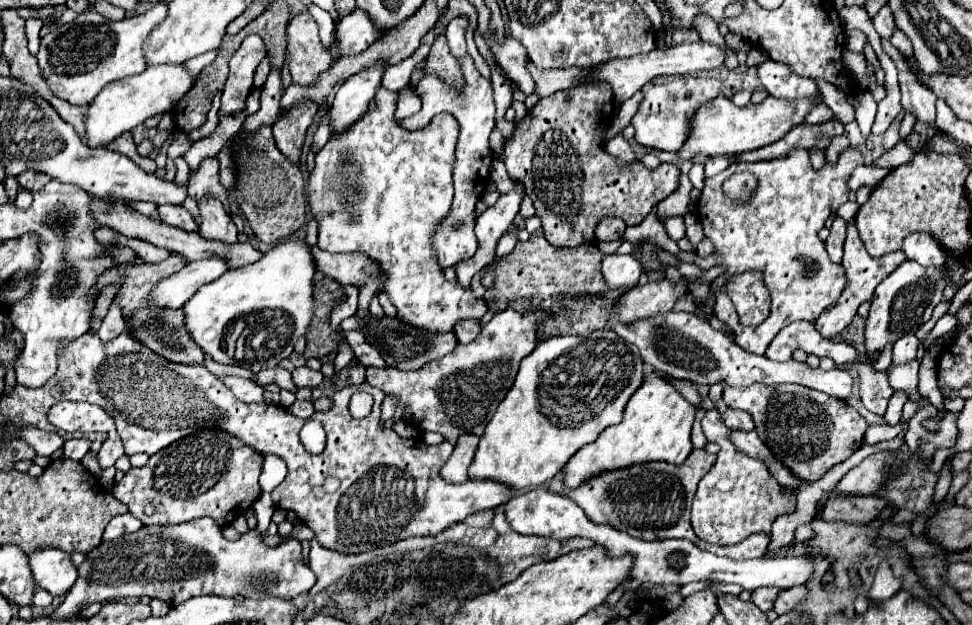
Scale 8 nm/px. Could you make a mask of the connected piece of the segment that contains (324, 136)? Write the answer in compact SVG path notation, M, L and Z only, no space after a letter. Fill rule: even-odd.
M328 116L324 120L324 124L320 124L318 132L314 134L314 142L312 142L312 152L320 152L324 148L324 144L330 140L330 126L328 126Z

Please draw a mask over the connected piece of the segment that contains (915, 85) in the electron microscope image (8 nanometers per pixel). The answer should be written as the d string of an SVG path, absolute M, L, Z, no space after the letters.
M882 40L882 48L896 62L904 110L914 114L916 120L934 128L934 124L936 124L936 106L934 106L936 94L932 90L928 90L926 86L922 86L922 82L918 82L918 78L914 78L914 74L910 74L910 70L906 70L904 56L888 40Z

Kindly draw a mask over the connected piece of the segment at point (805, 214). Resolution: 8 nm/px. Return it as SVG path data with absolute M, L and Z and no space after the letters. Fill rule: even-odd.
M860 146L856 148L848 148L844 152L838 154L836 164L826 162L824 168L814 170L810 160L808 160L808 150L794 150L792 154L788 154L788 158L782 160L768 160L768 162L752 162L752 164L730 164L726 170L722 170L718 176L706 178L704 190L700 200L696 202L696 210L700 216L700 222L704 226L704 234L706 238L714 244L714 256L718 260L718 266L724 266L724 272L710 284L710 288L716 294L716 306L714 306L714 314L718 320L726 322L730 326L730 330L736 336L736 344L740 348L744 348L746 352L752 354L764 354L768 344L772 342L772 338L790 322L796 320L816 320L820 316L820 312L828 306L832 306L840 292L844 290L846 278L844 278L844 268L840 264L834 264L826 250L824 250L824 242L818 238L818 230L824 228L824 222L836 214L838 206L848 202L848 178L852 174L854 168L864 164L864 156L860 152ZM734 172L752 172L758 180L758 186L754 190L754 194L750 196L750 200L746 202L738 202L732 200L728 196L724 196L722 192L722 182L726 178L730 178ZM750 270L760 270L764 274L764 284L770 290L772 296L772 308L770 308L770 316L758 324L758 326L742 326L738 322L738 314L730 302L730 296L726 294L726 284L730 280L730 276L736 274L744 274Z

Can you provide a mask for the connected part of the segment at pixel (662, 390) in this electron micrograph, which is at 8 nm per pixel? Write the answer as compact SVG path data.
M656 372L646 374L642 386L632 394L624 418L616 426L608 426L592 444L582 446L566 464L564 482L566 486L578 486L590 474L600 474L602 470L614 470L618 466L632 466L634 462L664 460L672 464L682 464L692 452L690 432L696 418L696 406L692 406L670 380Z

